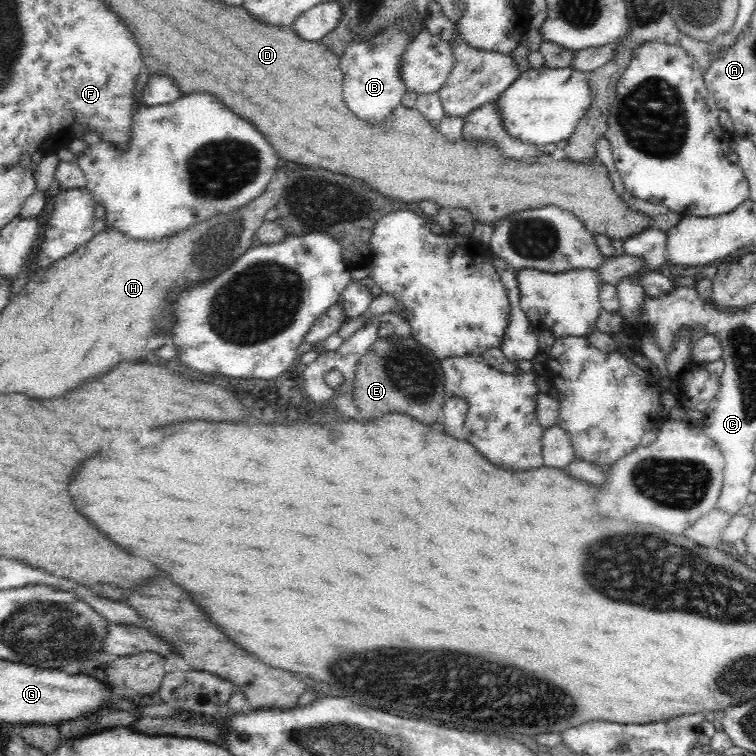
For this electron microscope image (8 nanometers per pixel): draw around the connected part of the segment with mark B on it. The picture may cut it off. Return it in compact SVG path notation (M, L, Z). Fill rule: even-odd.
M388 25L381 33L374 35L365 41L352 41L346 48L344 54L339 58L339 65L343 70L343 100L346 107L355 114L355 116L364 120L367 124L382 124L386 118L392 116L392 112L401 105L401 99L407 92L404 81L400 79L400 56L406 50L410 43L408 37L408 25Z

